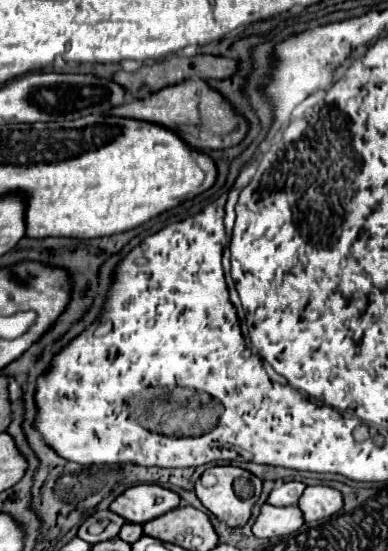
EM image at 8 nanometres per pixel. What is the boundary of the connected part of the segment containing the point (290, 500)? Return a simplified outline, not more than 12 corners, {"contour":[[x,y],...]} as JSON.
{"contour":[[302,481],[282,483],[266,503],[274,507],[296,505],[306,485]]}

